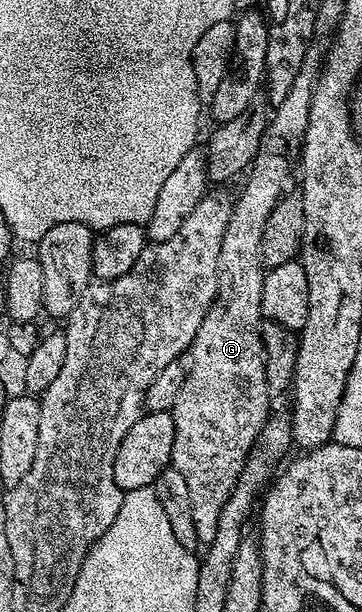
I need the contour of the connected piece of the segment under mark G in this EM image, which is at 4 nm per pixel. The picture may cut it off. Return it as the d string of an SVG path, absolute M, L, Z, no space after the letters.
M309 45L302 60L302 68L298 76L294 76L294 84L290 84L290 92L286 92L286 100L282 100L282 104L278 104L271 111L262 144L243 179L244 191L236 202L234 200L231 203L226 232L220 245L220 274L216 277L216 299L206 312L196 332L196 338L188 346L184 383L170 411L174 420L174 448L170 466L171 469L182 472L182 477L186 479L186 489L190 492L190 512L194 516L194 532L197 543L200 544L214 540L218 516L222 516L222 504L226 504L228 494L234 488L244 461L270 413L268 371L264 364L264 349L260 340L262 280L266 270L260 261L259 244L271 210L282 197L280 188L284 184L288 168L291 162L293 165L294 155L304 141L306 124L310 120L310 100L316 81L320 79L320 67L324 65L326 53L323 45L316 45Z

